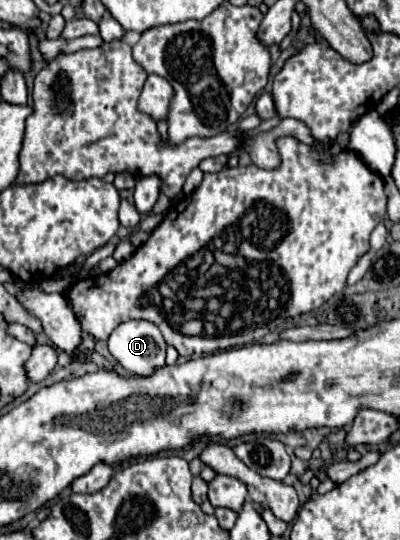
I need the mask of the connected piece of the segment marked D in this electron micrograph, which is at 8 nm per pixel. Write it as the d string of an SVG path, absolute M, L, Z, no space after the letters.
M130 320L120 324L112 336L108 338L108 350L114 356L114 360L130 374L130 376L152 376L158 368L166 366L166 342L152 322L146 320Z

